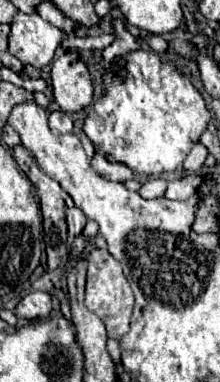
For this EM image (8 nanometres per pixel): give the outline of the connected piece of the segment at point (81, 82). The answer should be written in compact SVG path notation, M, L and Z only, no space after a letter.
M66 51L52 61L52 93L56 103L66 113L82 111L92 103L94 85L88 67L76 51Z

